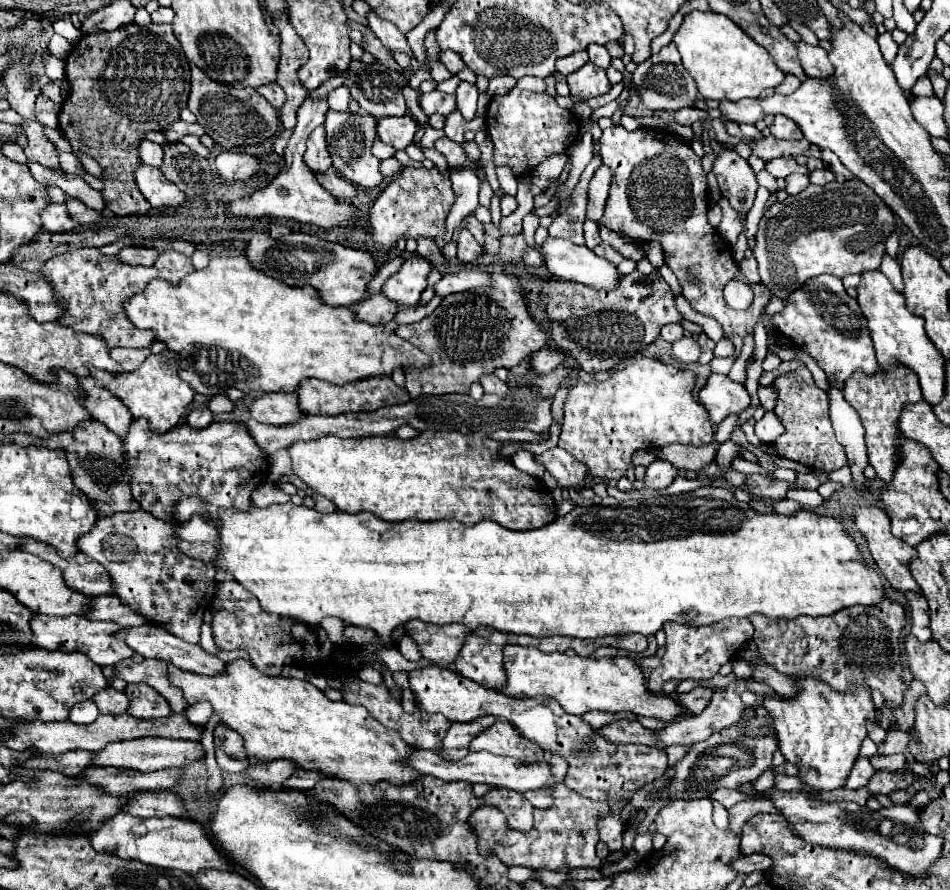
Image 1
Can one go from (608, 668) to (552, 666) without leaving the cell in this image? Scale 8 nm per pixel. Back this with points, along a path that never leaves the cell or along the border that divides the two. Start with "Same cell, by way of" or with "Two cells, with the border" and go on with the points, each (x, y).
Same cell, by way of (580, 666)

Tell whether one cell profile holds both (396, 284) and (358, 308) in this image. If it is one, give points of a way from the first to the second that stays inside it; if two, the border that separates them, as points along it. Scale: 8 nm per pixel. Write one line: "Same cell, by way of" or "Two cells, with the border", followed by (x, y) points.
Two cells, with the border (382, 292), (383, 295), (385, 295), (385, 297), (388, 297), (394, 304), (397, 304), (399, 309)

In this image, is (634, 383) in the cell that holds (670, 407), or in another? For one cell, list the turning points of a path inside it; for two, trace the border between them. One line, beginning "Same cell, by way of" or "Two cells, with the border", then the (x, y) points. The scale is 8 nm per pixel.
Same cell, by way of (652, 395)

